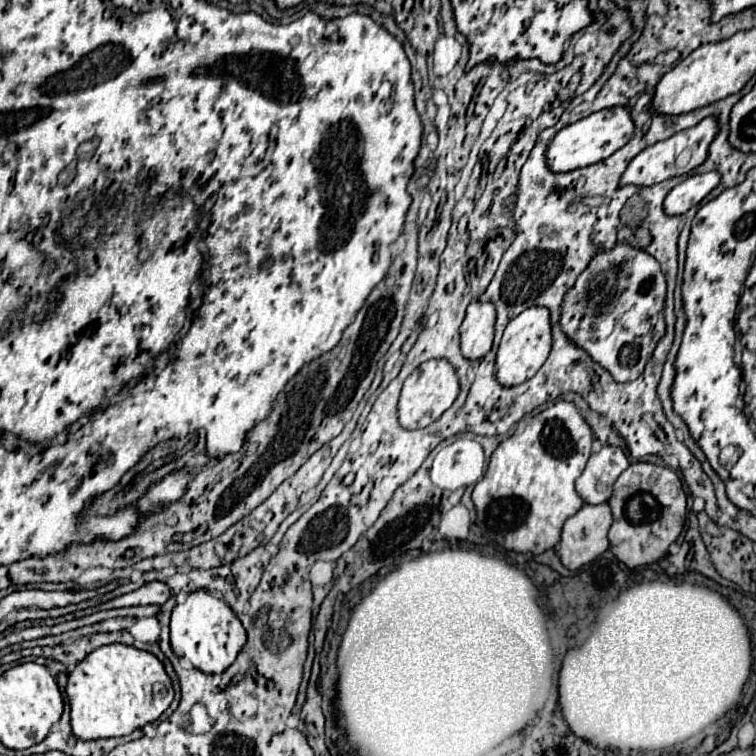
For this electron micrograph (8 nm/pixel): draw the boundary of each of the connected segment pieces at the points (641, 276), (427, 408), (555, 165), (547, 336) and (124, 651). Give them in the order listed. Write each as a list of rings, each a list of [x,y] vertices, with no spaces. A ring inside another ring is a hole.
[[[617,244],[613,246],[613,250],[601,250],[599,254],[595,254],[587,264],[587,268],[579,274],[573,288],[565,294],[561,302],[559,326],[573,344],[583,348],[597,364],[609,370],[617,382],[629,382],[643,372],[647,360],[653,354],[655,344],[665,334],[663,315],[665,292],[667,292],[667,282],[659,262],[643,250],[637,250],[629,244]],[[615,266],[619,268],[619,276],[613,302],[591,304],[587,288],[589,282],[601,270],[609,270]],[[627,356],[637,358],[637,362],[627,362],[627,360],[621,362],[621,358]]]
[[[427,360],[413,374],[407,376],[399,396],[399,424],[407,430],[417,430],[433,424],[457,398],[459,380],[447,360]]]
[[[617,106],[617,108],[605,108],[599,110],[587,118],[581,118],[575,124],[569,124],[561,128],[547,144],[545,150],[545,160],[549,170],[553,172],[571,172],[577,168],[585,168],[591,164],[597,164],[605,158],[609,158],[613,152],[617,152],[621,146],[625,146],[631,136],[633,136],[633,120],[627,108]]]
[[[533,306],[527,308],[525,312],[521,312],[519,316],[515,316],[501,338],[499,350],[497,350],[497,358],[495,358],[495,378],[501,386],[517,386],[525,380],[529,380],[531,376],[535,376],[535,372],[541,368],[541,364],[545,362],[545,358],[549,356],[551,350],[551,326],[549,326],[549,312],[545,308]]]
[[[107,644],[85,656],[69,674],[65,692],[71,706],[71,728],[81,740],[131,734],[155,722],[173,700],[171,680],[157,656],[127,644]]]

